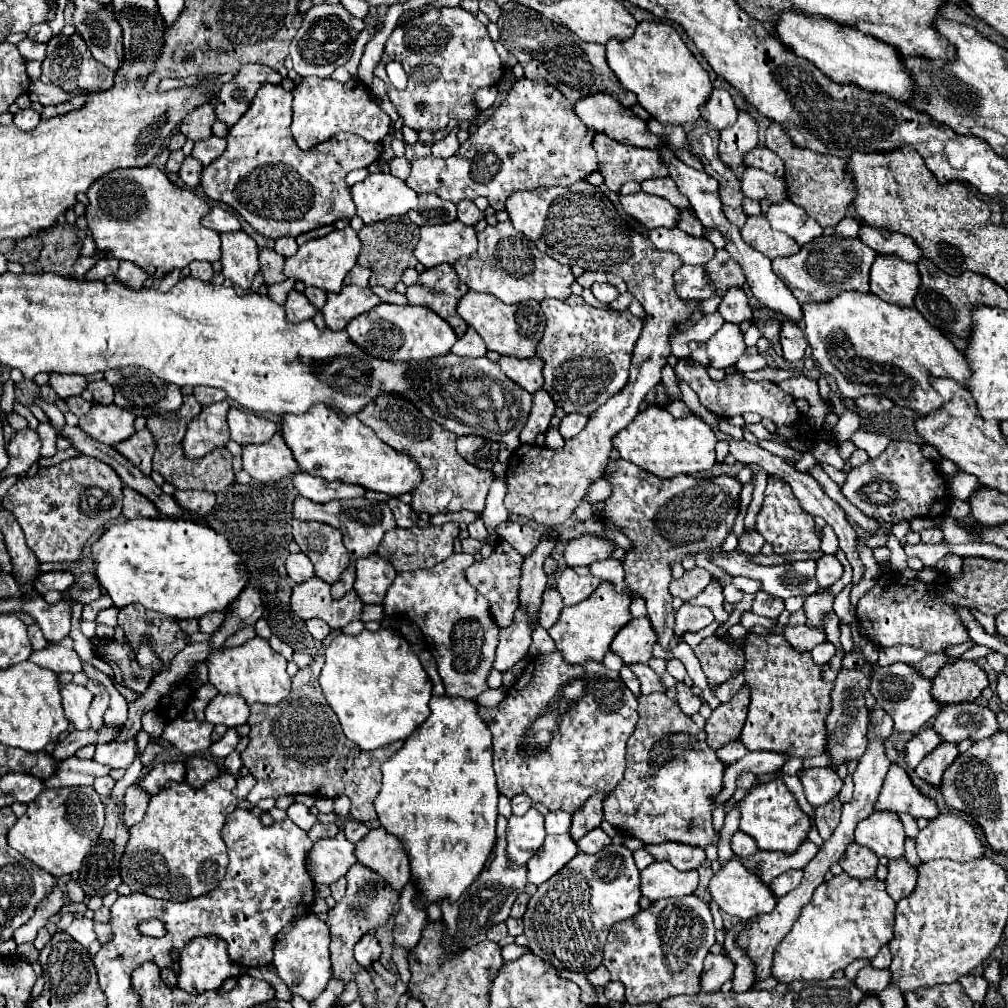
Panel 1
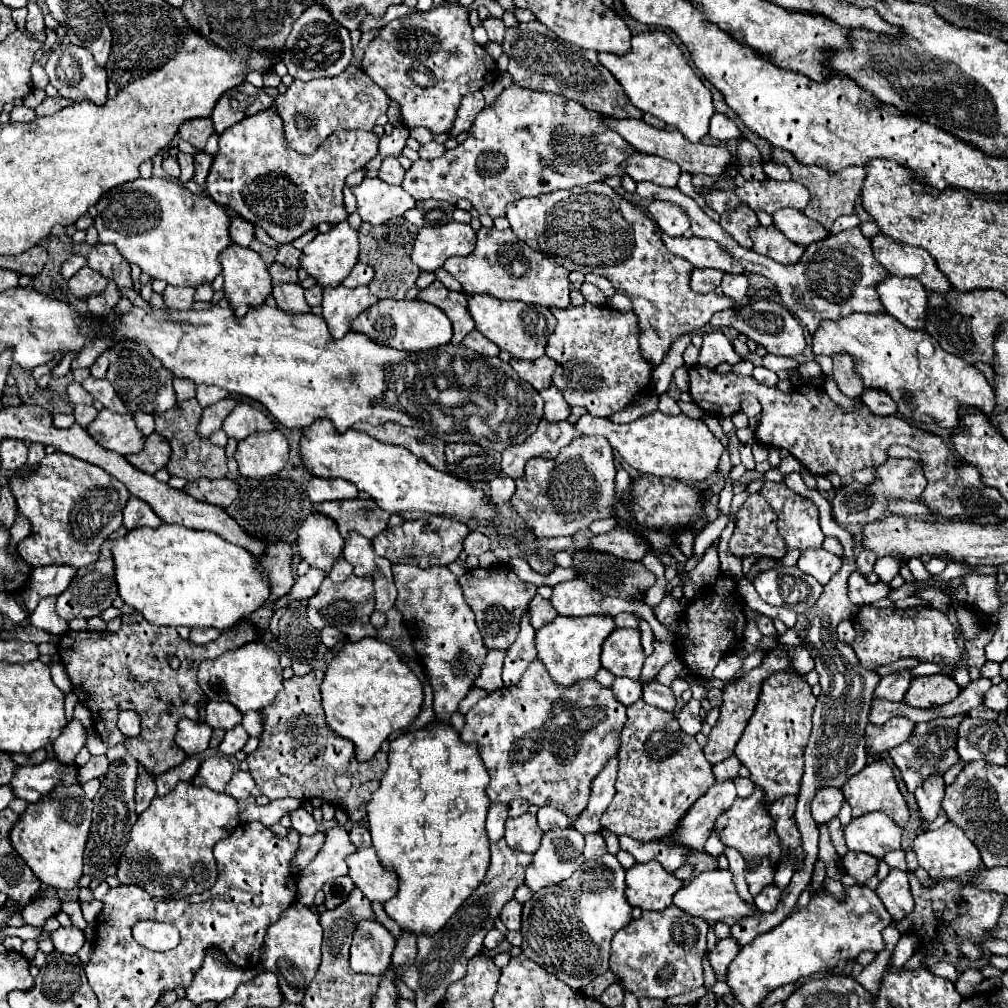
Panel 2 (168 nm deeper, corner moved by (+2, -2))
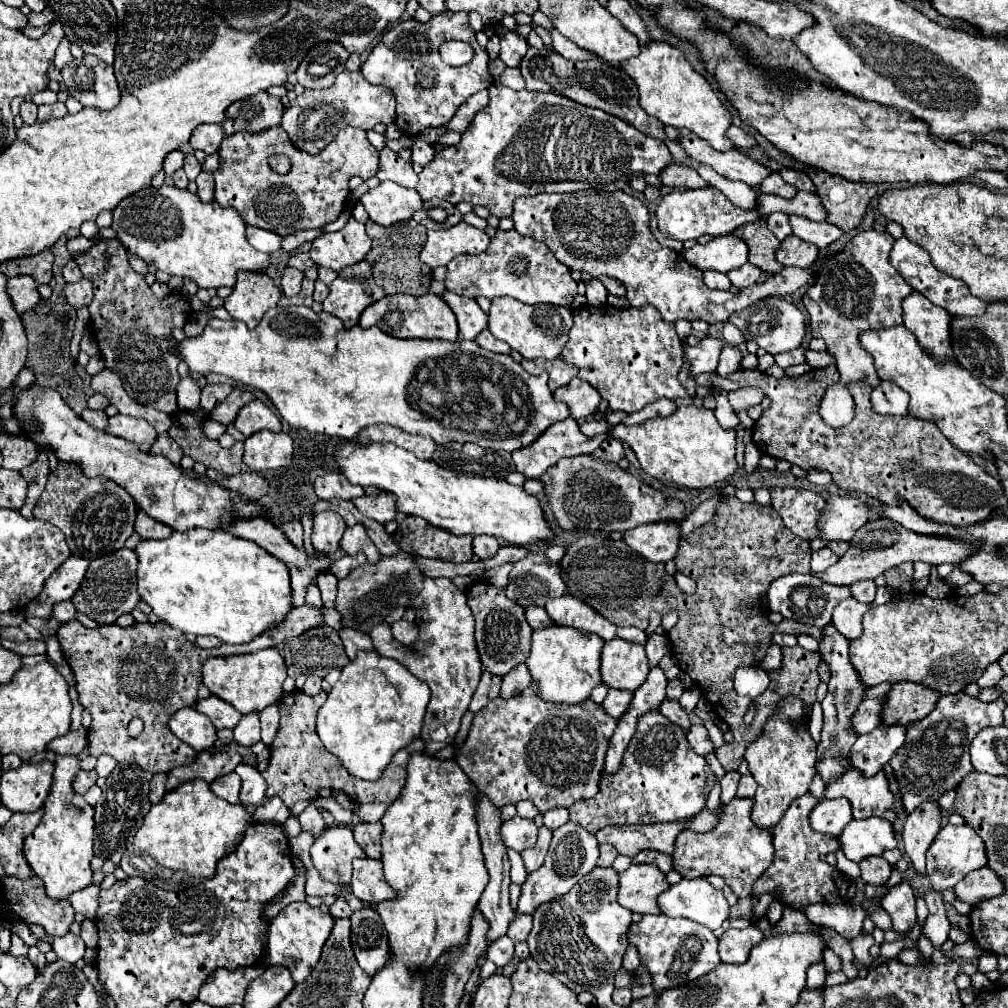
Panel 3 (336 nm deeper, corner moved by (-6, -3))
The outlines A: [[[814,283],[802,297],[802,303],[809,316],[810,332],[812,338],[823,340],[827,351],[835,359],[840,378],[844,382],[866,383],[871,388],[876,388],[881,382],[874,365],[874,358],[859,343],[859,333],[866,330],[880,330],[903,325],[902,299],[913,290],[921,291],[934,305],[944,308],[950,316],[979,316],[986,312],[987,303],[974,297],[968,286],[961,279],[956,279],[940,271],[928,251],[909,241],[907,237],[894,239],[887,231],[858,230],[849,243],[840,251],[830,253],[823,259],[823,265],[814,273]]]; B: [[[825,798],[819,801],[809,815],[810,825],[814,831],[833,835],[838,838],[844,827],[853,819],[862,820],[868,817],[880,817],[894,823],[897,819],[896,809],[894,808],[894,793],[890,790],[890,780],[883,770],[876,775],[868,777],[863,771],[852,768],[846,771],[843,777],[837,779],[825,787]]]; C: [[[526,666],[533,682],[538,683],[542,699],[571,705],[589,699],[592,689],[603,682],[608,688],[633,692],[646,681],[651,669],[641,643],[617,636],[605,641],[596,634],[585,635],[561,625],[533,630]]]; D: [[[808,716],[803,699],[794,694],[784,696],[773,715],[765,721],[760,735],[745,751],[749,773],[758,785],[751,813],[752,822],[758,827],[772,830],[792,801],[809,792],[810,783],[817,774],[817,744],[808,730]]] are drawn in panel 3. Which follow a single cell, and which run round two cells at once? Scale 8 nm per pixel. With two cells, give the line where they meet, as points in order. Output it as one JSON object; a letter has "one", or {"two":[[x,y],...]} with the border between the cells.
{"A":{"two":[[895,240],[892,243],[888,261],[912,290]]},"B":{"two":[[824,798],[844,797],[851,804],[853,817]]},"C":{"two":[[605,641],[601,648],[599,667],[602,682]]},"D":"one"}

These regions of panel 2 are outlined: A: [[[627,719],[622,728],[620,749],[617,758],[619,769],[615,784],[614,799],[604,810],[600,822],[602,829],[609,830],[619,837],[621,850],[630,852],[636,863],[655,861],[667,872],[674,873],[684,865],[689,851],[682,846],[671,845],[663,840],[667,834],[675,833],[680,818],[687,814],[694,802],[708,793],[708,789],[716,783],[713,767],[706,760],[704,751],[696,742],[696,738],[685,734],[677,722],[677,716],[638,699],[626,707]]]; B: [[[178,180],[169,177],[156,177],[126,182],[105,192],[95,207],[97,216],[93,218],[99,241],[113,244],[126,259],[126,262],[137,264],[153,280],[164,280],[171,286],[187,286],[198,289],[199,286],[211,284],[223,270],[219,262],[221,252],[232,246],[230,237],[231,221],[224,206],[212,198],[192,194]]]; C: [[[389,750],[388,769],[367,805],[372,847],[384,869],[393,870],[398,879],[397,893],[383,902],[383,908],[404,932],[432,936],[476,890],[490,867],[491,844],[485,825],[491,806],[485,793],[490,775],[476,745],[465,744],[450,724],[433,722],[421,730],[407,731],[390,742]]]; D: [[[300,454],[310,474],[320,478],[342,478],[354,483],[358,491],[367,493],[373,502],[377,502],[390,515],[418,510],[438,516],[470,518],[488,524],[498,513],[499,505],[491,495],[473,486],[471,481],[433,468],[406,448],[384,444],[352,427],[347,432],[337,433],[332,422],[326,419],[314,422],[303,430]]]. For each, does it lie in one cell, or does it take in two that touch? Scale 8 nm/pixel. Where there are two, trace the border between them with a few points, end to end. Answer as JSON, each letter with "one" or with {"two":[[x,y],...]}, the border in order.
{"A":{"two":[[619,837],[624,834],[642,841],[662,839]]},"B":"one","C":"one","D":"one"}

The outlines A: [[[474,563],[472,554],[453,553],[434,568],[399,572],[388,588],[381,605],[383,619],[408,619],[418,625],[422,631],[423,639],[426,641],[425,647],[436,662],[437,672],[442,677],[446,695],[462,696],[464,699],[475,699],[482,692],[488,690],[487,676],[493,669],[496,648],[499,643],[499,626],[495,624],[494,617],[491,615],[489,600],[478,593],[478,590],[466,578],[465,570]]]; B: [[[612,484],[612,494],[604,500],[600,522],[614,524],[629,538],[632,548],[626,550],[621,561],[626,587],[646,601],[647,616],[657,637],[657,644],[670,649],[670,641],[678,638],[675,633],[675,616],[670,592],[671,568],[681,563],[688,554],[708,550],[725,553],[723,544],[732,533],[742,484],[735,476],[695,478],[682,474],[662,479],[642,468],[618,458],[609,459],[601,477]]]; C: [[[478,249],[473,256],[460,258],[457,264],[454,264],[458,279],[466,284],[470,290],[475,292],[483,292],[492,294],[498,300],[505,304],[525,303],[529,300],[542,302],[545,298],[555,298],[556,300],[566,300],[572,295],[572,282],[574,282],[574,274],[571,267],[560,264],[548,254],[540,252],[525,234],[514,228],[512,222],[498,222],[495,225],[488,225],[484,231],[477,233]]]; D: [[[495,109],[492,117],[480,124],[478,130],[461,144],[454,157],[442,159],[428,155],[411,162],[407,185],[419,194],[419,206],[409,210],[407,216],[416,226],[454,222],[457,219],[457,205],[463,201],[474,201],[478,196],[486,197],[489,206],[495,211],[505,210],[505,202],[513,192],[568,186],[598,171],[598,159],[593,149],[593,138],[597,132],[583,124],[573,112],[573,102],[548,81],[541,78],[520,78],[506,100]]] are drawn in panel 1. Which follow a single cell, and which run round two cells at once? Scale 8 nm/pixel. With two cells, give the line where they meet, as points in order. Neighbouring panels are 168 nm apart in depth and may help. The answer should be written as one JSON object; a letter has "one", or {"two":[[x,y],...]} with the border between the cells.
{"A":"one","B":"one","C":"one","D":{"two":[[419,194],[433,192],[439,197],[457,204]]}}

